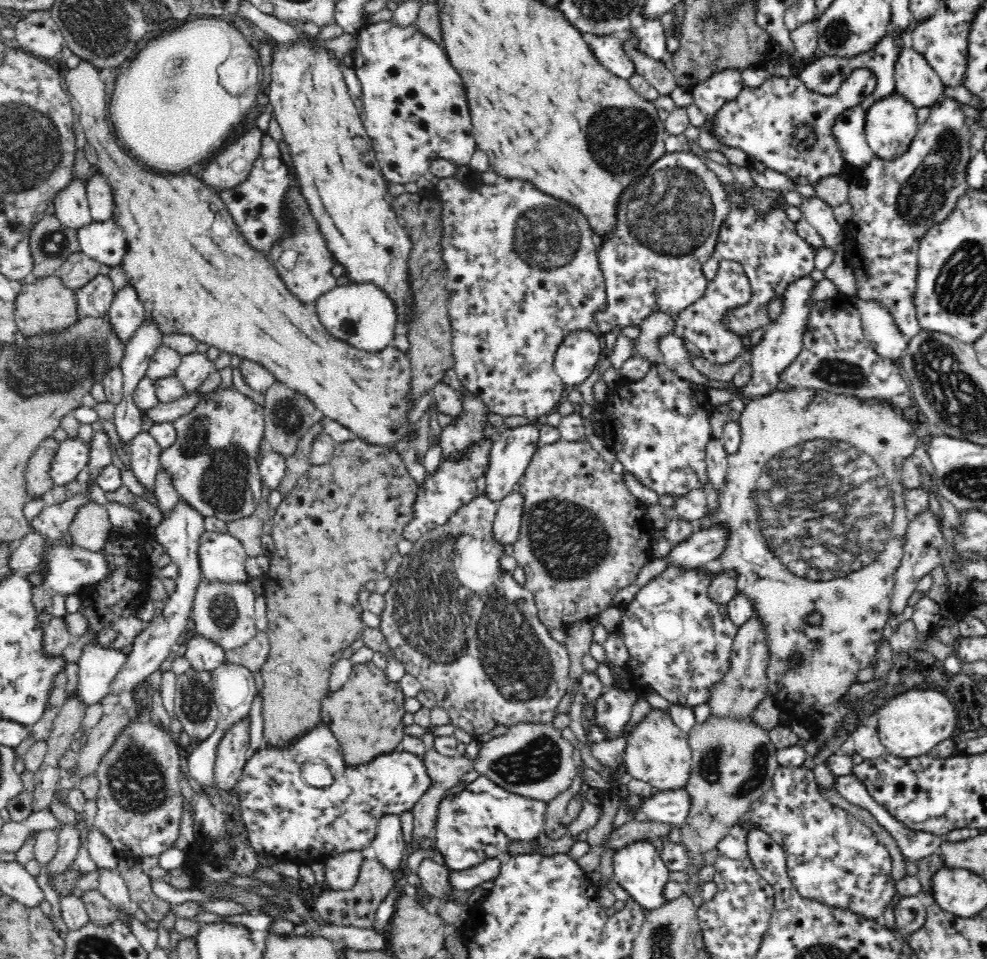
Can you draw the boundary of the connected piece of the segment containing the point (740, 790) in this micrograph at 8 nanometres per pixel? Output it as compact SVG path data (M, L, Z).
M710 715L696 732L690 732L688 738L692 758L683 789L690 799L690 814L684 824L677 826L675 840L686 847L688 866L683 872L692 880L705 866L704 853L714 849L753 803L770 790L774 773L781 764L777 761L778 750L772 746L769 733L752 722Z

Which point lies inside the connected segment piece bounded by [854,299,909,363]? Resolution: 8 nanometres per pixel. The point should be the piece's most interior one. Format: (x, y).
(881, 333)

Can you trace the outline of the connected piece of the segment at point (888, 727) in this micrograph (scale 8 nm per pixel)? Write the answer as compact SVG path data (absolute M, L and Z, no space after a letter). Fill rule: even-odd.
M908 690L896 695L883 704L876 712L877 731L882 746L900 758L914 758L928 755L943 740L950 738L956 724L954 706L946 696L935 690Z

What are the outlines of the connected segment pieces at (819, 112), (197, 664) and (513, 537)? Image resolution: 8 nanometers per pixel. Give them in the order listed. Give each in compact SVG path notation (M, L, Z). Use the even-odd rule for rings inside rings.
M868 69L853 70L830 96L808 90L797 77L769 76L756 88L742 86L739 98L725 102L710 121L709 134L720 144L745 152L751 162L760 162L797 184L816 182L823 176L841 175L847 167L830 128L836 116L860 104L875 89L875 76Z
M194 635L191 639L186 639L185 658L190 663L192 669L198 672L212 672L225 663L225 651L211 639L200 635Z
M517 491L508 494L497 504L492 523L494 542L500 546L512 546L519 536L523 498Z

